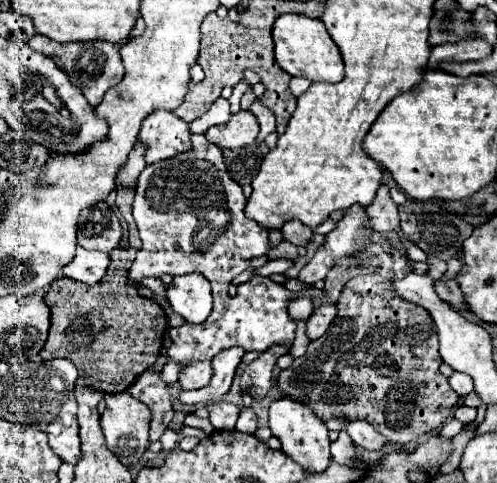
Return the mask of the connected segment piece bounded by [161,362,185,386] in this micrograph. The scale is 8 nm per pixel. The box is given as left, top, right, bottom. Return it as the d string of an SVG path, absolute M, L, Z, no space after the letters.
M167 362L165 368L163 368L163 372L161 372L163 382L169 384L169 386L173 386L173 384L177 382L177 376L179 376L179 372L181 372L183 366L185 366L185 364L173 364L173 362Z

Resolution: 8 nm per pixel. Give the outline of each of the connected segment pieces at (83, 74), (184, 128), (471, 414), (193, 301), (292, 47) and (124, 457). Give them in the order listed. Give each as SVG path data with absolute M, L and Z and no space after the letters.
M35 34L29 42L27 42L35 52L41 52L49 58L55 60L55 64L69 76L69 80L79 86L85 94L85 98L89 100L91 106L97 106L103 98L103 94L113 88L115 84L121 82L123 78L123 64L121 64L121 56L119 56L119 46L111 44L111 42L75 42L75 44L61 44L61 42L53 42L47 36Z
M155 110L149 114L141 124L139 138L145 144L147 164L173 158L191 148L189 124L167 110Z
M459 406L455 410L455 418L459 422L463 422L463 424L471 424L475 420L475 416L477 416L477 410L475 408L469 408L469 406Z
M201 274L175 276L167 288L167 300L175 314L189 324L203 324L213 308L211 286Z
M283 14L273 26L273 40L275 58L287 74L301 76L311 82L341 82L345 78L339 46L333 42L319 18L309 18L305 14Z
M129 392L105 394L105 402L107 402L107 408L105 408L103 416L101 416L101 428L103 428L105 440L107 440L107 448L119 458L121 464L133 466L135 462L139 462L143 452L149 448L151 412L143 402L135 400Z

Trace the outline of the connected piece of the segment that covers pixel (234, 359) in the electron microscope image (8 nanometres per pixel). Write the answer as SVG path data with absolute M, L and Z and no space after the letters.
M229 348L229 350L219 352L213 358L213 378L211 378L211 382L205 388L199 388L199 390L181 390L177 394L177 400L181 404L187 404L187 406L221 400L221 396L225 396L231 388L235 370L237 370L243 354L245 354L243 348Z

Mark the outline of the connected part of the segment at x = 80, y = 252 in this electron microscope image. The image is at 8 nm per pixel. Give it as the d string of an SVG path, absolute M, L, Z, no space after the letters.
M77 246L75 258L63 268L61 278L71 278L77 282L83 282L87 286L97 284L109 266L109 256L103 252L89 252L81 246Z

